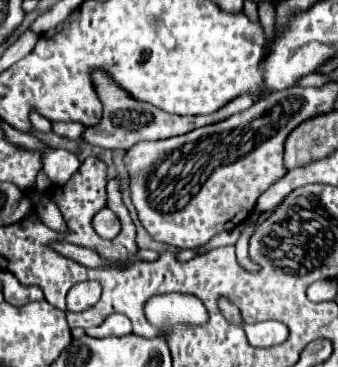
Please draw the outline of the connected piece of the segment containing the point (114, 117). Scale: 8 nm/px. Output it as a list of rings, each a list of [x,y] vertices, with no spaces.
[[[93,73],[93,83],[97,87],[101,101],[103,101],[103,119],[101,119],[101,125],[87,129],[87,139],[93,141],[93,145],[101,145],[105,149],[131,149],[137,141],[157,141],[157,139],[169,139],[175,135],[183,135],[183,133],[189,133],[191,129],[201,127],[201,125],[211,125],[211,123],[223,121],[235,113],[245,111],[249,105],[255,103],[249,95],[241,95],[211,115],[179,117],[179,115],[171,115],[171,113],[161,113],[161,109],[157,109],[149,103],[131,99],[123,89],[113,85],[103,73]]]

